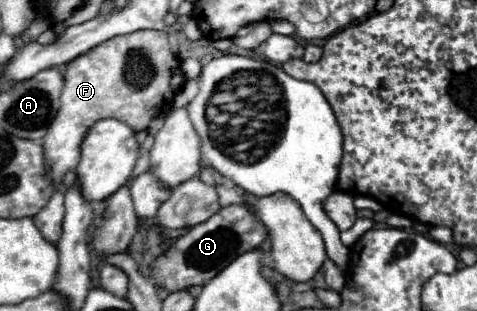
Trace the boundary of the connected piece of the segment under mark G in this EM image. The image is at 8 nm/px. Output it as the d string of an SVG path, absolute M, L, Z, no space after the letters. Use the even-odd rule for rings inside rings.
M231 204L213 214L207 222L193 226L185 236L177 238L153 264L153 280L169 292L187 290L193 284L207 284L215 278L229 262L243 252L259 248L267 238L263 222L245 206Z

